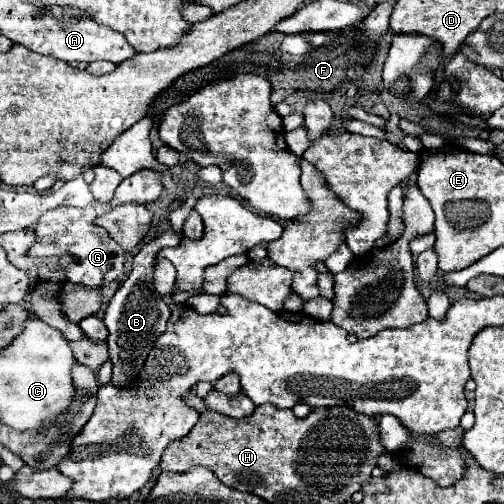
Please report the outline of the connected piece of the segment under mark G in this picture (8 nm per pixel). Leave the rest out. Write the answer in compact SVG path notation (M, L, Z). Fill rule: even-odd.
M56 207L46 211L32 229L36 231L38 241L32 245L32 257L58 255L60 265L66 269L66 279L84 287L102 287L112 279L122 277L124 269L124 249L98 225L94 219L102 213L102 207Z

